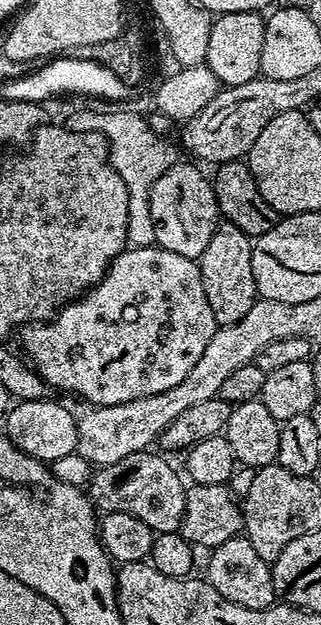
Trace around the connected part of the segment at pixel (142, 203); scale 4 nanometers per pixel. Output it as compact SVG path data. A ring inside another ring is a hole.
M112 108L109 114L91 114L84 110L72 118L71 125L76 128L96 130L108 142L108 160L122 176L128 193L128 239L132 246L150 246L156 241L154 220L150 220L150 192L152 185L178 161L177 147L167 142L160 134L152 131L152 126L144 118L131 114L124 108Z

